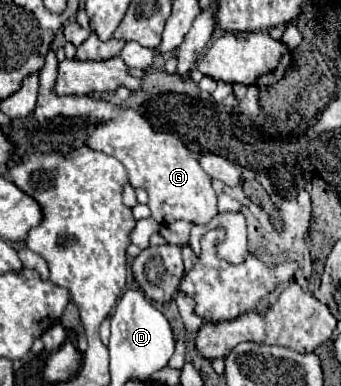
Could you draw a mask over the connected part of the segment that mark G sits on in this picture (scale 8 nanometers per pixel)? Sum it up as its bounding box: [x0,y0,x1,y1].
[34,50,218,224]

